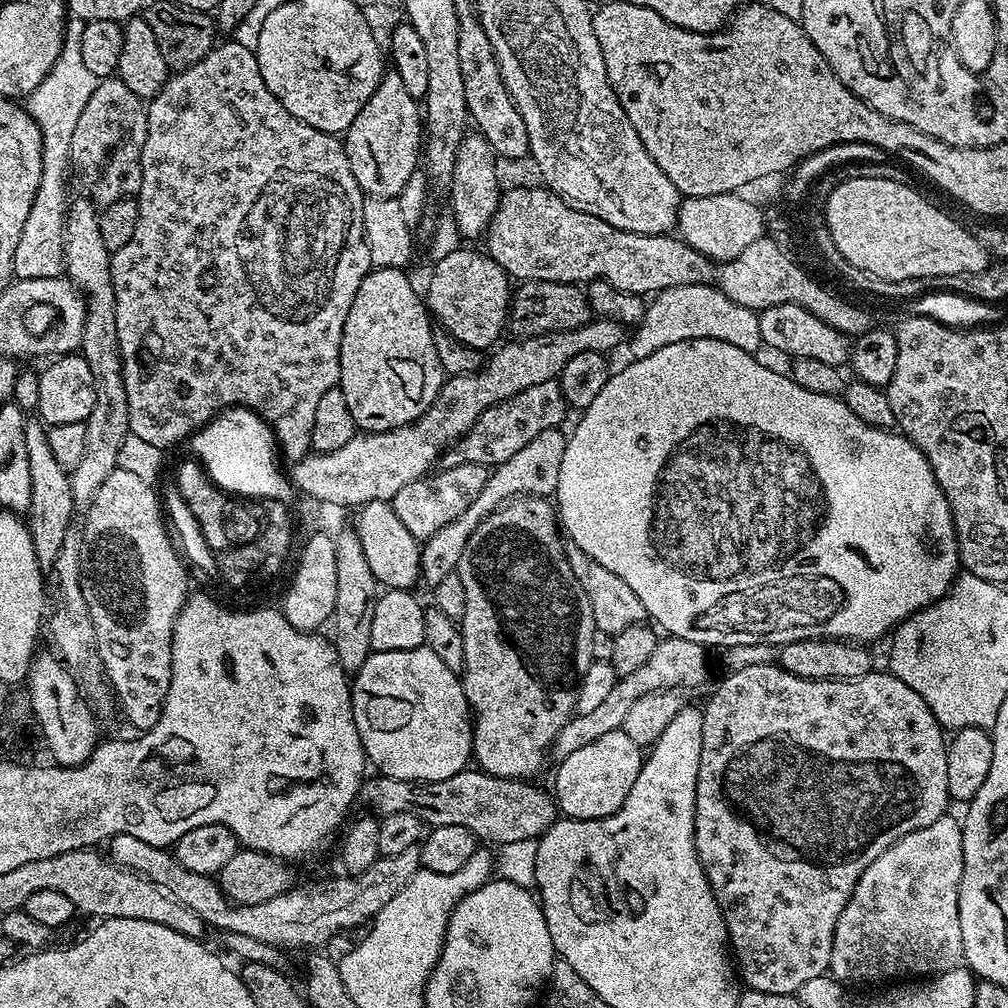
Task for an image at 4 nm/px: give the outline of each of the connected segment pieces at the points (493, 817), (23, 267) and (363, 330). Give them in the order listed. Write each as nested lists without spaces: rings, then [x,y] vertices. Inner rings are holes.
[[[465,770],[445,780],[403,780],[389,776],[373,775],[360,785],[359,803],[365,804],[369,813],[383,818],[390,814],[414,814],[426,826],[466,826],[476,835],[477,841],[488,844],[520,844],[523,840],[535,841],[546,829],[556,823],[558,809],[556,797],[528,780],[507,780],[479,770]]]
[[[71,17],[65,25],[63,50],[46,78],[27,97],[26,107],[39,126],[43,142],[42,178],[30,213],[22,228],[22,237],[12,259],[17,279],[54,277],[63,273],[64,222],[70,202],[66,196],[66,174],[71,169],[70,141],[78,126],[79,115],[96,89],[98,78],[82,63],[82,33],[87,21]]]
[[[373,267],[362,278],[362,286],[358,286],[358,294],[350,306],[350,314],[346,314],[346,326],[342,330],[342,346],[340,347],[340,383],[338,386],[342,394],[346,394],[346,406],[350,410],[350,418],[354,418],[360,432],[385,432],[414,422],[434,402],[434,398],[440,393],[440,387],[444,385],[446,379],[444,367],[438,362],[438,350],[434,350],[433,321],[426,311],[426,304],[421,293],[420,296],[416,293],[416,288],[408,281],[406,273],[404,268]]]

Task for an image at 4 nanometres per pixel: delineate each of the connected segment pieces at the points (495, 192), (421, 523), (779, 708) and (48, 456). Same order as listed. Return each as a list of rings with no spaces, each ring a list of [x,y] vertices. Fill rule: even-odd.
[[[475,130],[469,131],[456,151],[452,186],[446,192],[448,204],[452,207],[450,215],[465,241],[476,240],[479,236],[481,239],[496,212],[502,195],[501,189],[496,189],[496,164],[498,157],[488,139]]]
[[[483,464],[441,467],[429,475],[402,486],[402,490],[398,490],[398,494],[390,503],[402,526],[410,530],[410,534],[417,542],[423,542],[438,534],[442,526],[450,526],[450,522],[454,522],[454,518],[458,518],[458,514],[462,514],[466,506],[470,506],[470,502],[478,498],[478,494],[482,494],[482,486],[486,486],[488,474],[489,469]]]
[[[773,662],[746,666],[737,672],[729,671],[727,675],[713,690],[708,705],[703,705],[702,708],[702,758],[698,766],[694,814],[696,853],[720,912],[724,915],[730,952],[738,965],[739,979],[745,985],[748,983],[747,987],[753,992],[790,996],[799,993],[800,988],[810,982],[810,978],[818,978],[829,971],[828,963],[838,918],[846,902],[852,897],[860,875],[870,866],[870,862],[874,862],[878,854],[894,846],[894,842],[898,842],[906,834],[922,830],[922,826],[930,826],[930,822],[938,822],[938,818],[949,811],[946,732],[928,709],[928,703],[917,692],[910,690],[906,682],[887,670],[873,670],[853,680],[815,680],[790,674],[790,670]]]
[[[25,419],[26,451],[30,458],[30,482],[32,494],[30,507],[26,513],[28,533],[34,542],[34,552],[38,554],[41,569],[55,569],[58,554],[62,554],[62,546],[73,527],[72,512],[77,511],[72,497],[72,477],[62,466],[58,466],[58,458],[54,458],[54,450],[50,450],[48,428],[39,419]]]

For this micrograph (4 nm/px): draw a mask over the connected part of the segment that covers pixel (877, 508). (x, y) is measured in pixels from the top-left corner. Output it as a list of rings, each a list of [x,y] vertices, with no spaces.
[[[687,340],[686,342],[674,342],[670,346],[662,346],[662,350],[654,350],[641,360],[632,360],[628,362],[621,372],[613,371],[609,375],[608,381],[602,386],[598,393],[598,398],[590,402],[588,408],[579,413],[580,421],[576,424],[576,429],[570,432],[568,436],[568,445],[566,454],[562,454],[562,474],[558,474],[558,486],[554,493],[554,504],[558,509],[558,519],[563,535],[577,548],[581,548],[598,566],[606,566],[610,574],[618,574],[634,594],[638,594],[638,602],[642,602],[645,613],[657,620],[655,623],[661,629],[665,628],[668,636],[677,636],[686,638],[690,642],[698,642],[705,646],[711,644],[724,644],[731,646],[733,644],[750,644],[759,641],[759,636],[769,636],[775,638],[780,632],[780,628],[792,628],[792,624],[808,624],[808,612],[836,612],[836,588],[844,588],[844,608],[836,612],[840,616],[840,638],[851,638],[856,642],[869,642],[876,640],[884,631],[895,629],[897,625],[908,619],[913,612],[919,612],[920,609],[928,607],[929,604],[940,599],[941,596],[948,594],[948,589],[952,586],[952,581],[958,575],[958,569],[961,567],[960,551],[956,545],[956,531],[952,521],[952,511],[926,462],[926,458],[899,431],[889,430],[886,428],[876,428],[873,424],[862,422],[855,414],[844,405],[843,399],[826,394],[810,394],[810,390],[802,390],[798,382],[794,382],[791,375],[775,372],[772,368],[767,368],[764,364],[756,361],[757,357],[746,350],[738,350],[730,342],[718,342],[717,340]]]

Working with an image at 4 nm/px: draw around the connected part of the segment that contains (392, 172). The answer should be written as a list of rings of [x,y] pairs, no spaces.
[[[385,71],[374,94],[343,133],[344,153],[365,197],[396,198],[422,160],[422,108],[406,91],[402,74]]]

